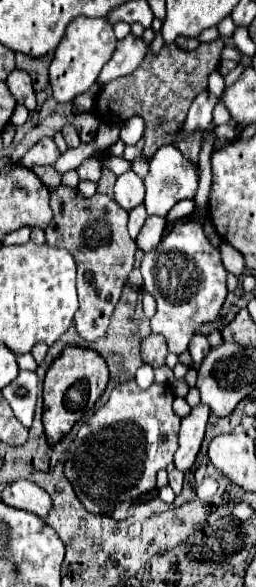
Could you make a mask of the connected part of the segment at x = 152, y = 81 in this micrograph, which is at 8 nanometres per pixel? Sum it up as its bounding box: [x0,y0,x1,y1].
[96,39,224,159]

